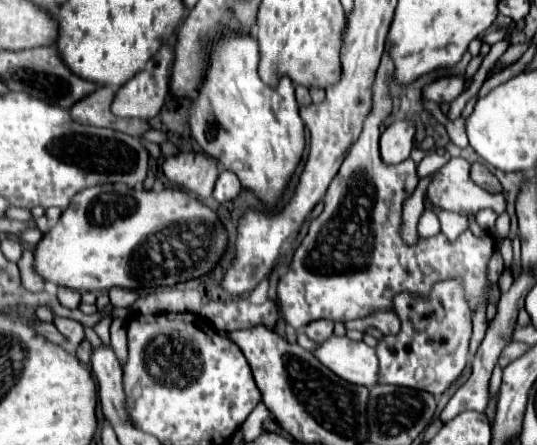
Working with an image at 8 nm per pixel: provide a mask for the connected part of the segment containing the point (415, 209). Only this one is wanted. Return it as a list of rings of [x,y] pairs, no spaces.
[[[430,177],[420,179],[418,187],[414,189],[414,195],[410,199],[404,201],[404,209],[402,209],[402,217],[410,219],[410,223],[418,223],[420,215],[424,213],[424,197],[426,197],[426,187],[430,183]]]

